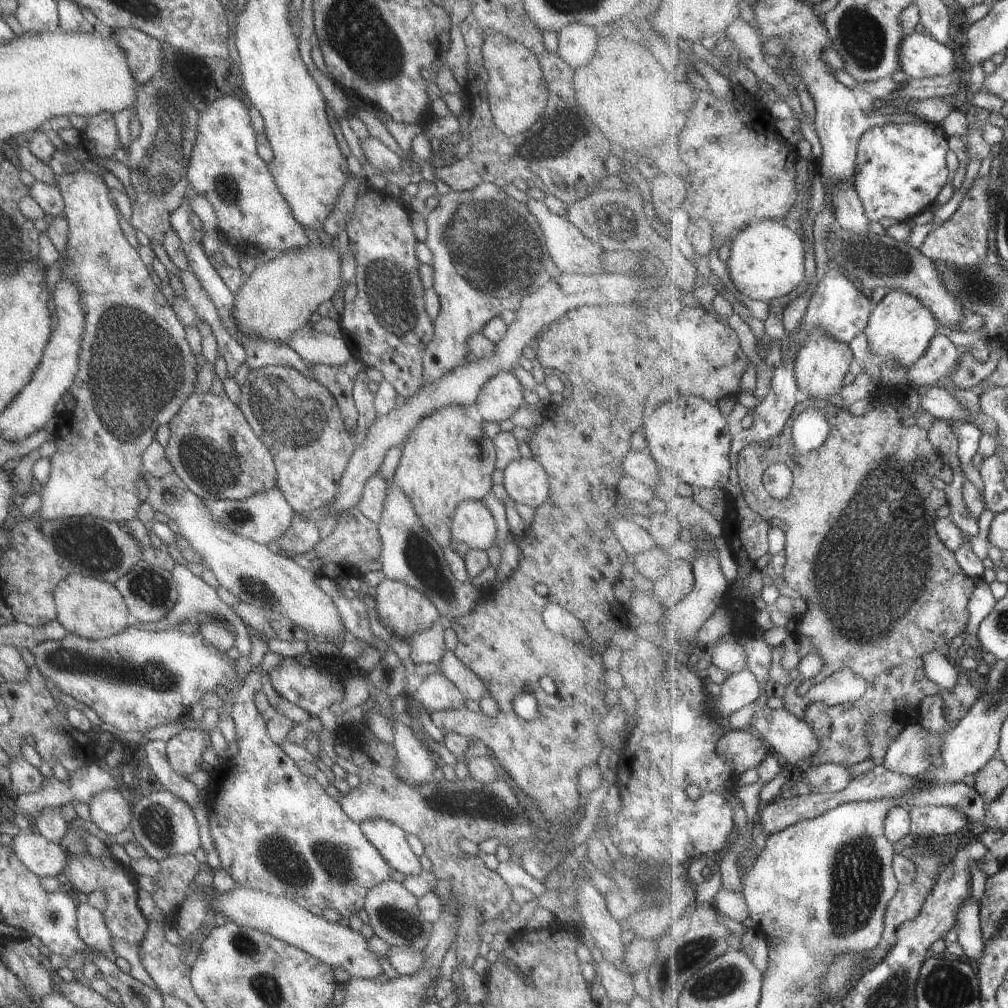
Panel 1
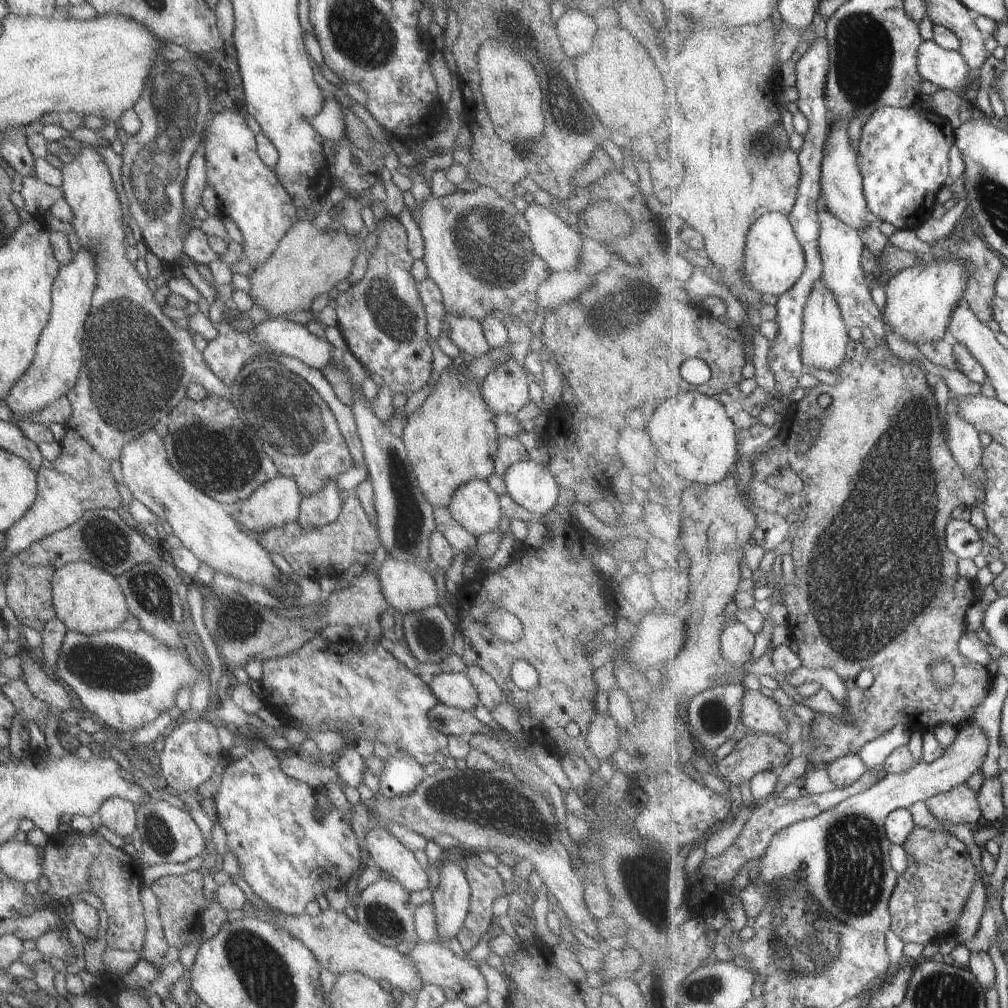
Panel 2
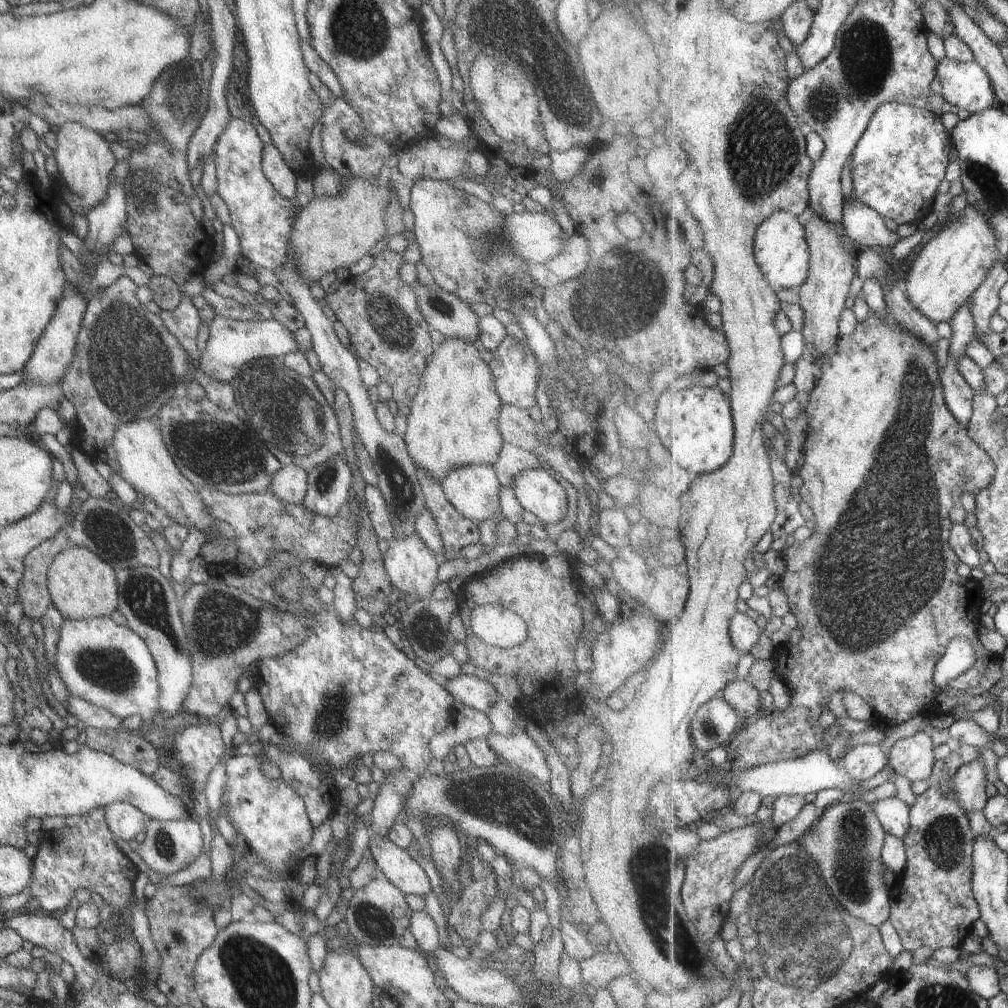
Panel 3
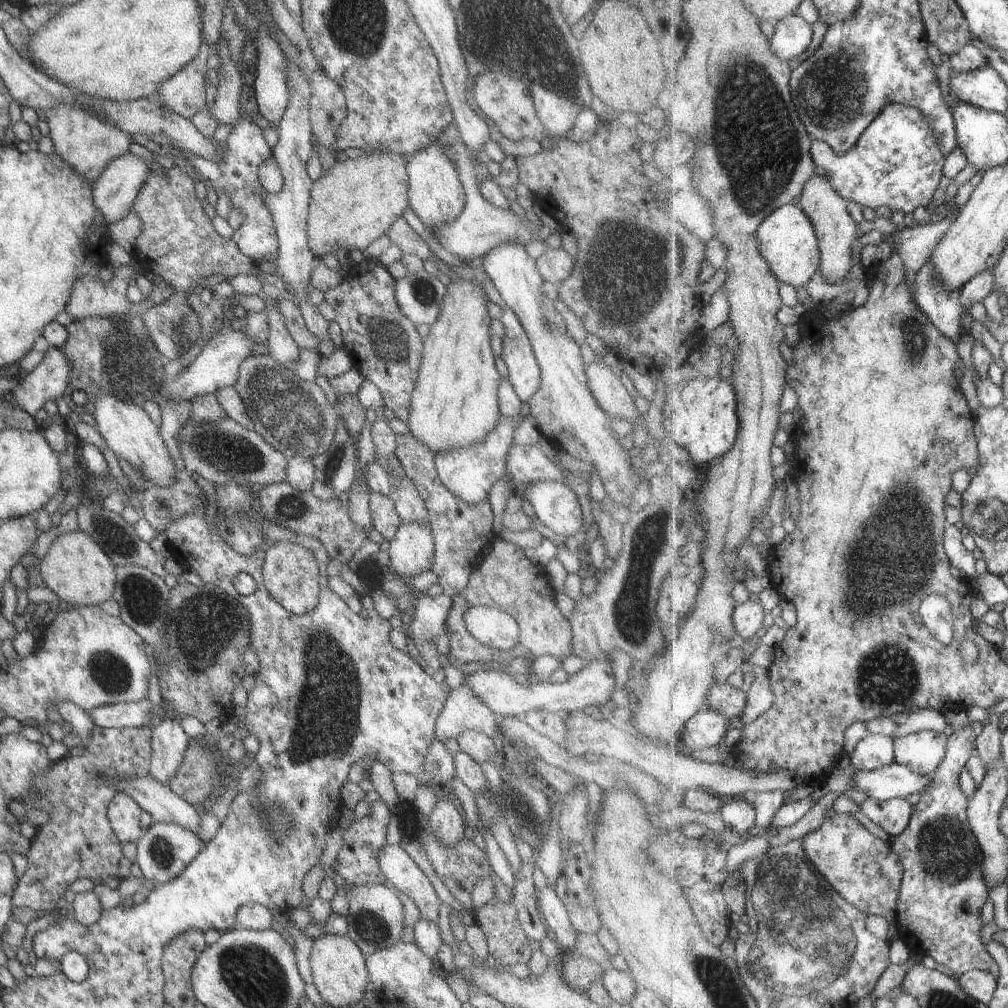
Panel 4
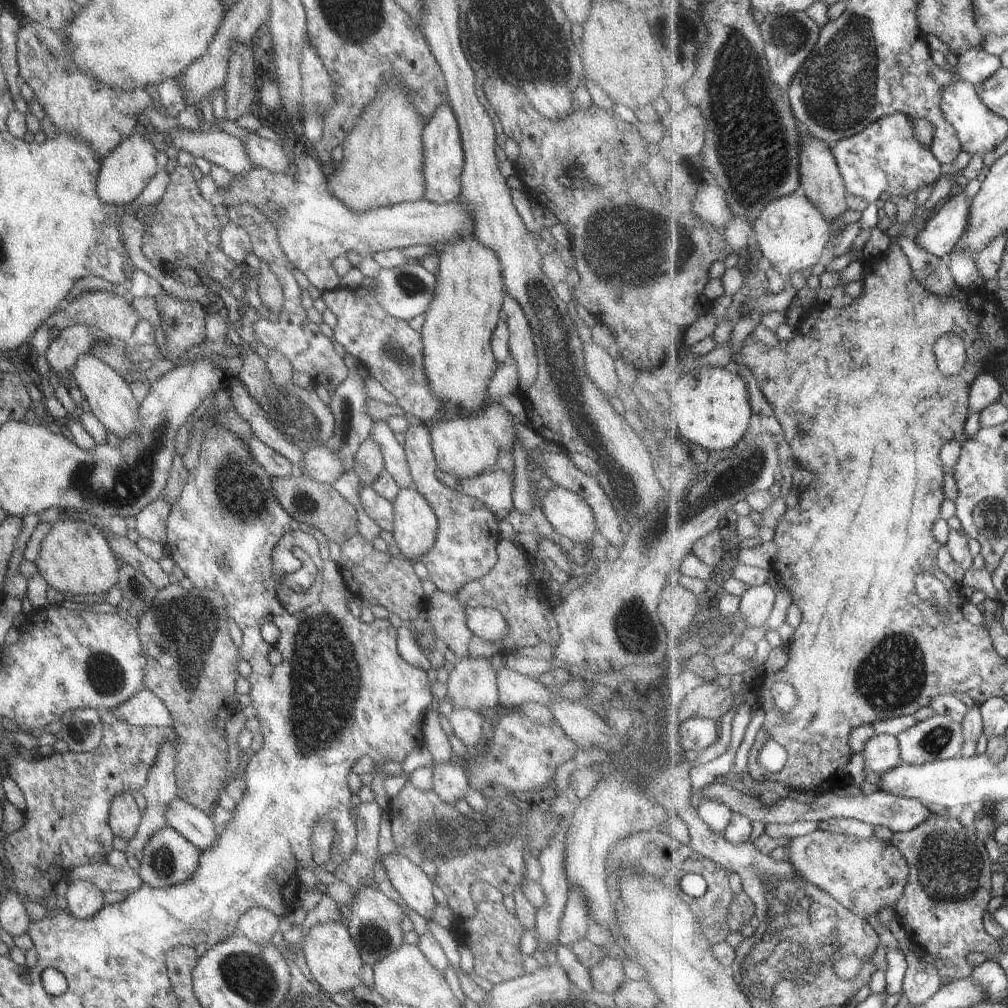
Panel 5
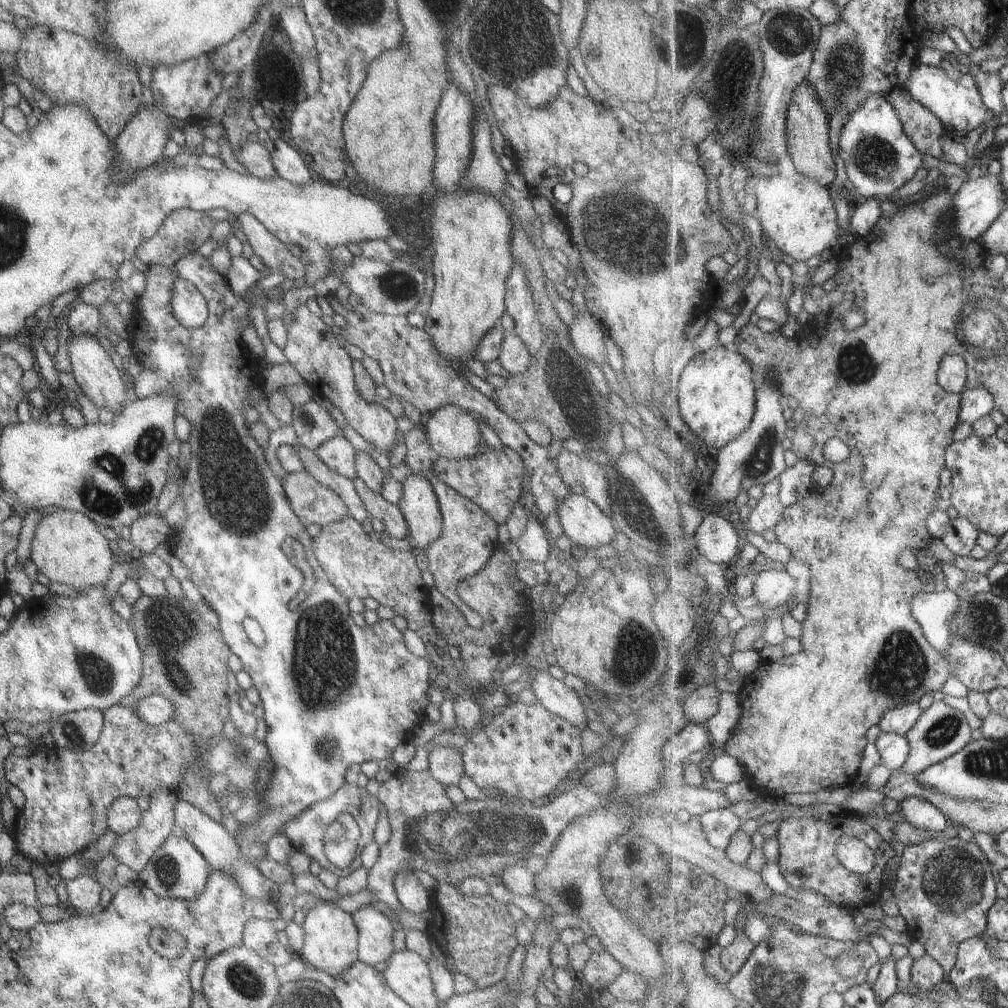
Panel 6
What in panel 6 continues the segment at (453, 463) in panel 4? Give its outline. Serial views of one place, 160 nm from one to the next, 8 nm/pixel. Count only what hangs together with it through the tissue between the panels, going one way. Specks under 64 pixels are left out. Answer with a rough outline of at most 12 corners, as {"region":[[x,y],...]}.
{"region":[[444,404],[420,427],[435,457],[457,460],[485,444],[466,409]]}

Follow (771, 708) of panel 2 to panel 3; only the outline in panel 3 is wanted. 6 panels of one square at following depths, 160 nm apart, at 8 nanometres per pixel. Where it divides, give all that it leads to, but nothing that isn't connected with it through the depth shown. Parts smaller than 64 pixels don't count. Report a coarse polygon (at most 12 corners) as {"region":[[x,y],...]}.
{"region":[[739,679],[721,694],[743,722],[766,712],[762,693]]}

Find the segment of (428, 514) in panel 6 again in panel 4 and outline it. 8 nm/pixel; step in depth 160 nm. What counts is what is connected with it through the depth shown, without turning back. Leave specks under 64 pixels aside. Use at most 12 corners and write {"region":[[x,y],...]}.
{"region":[[400,523],[386,552],[409,580],[430,570],[428,523]]}

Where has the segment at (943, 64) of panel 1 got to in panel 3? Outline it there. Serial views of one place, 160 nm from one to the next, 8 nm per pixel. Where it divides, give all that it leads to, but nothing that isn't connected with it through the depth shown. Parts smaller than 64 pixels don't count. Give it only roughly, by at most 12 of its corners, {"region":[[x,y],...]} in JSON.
{"region":[[945,56],[936,76],[944,100],[972,114],[998,105],[980,62]]}

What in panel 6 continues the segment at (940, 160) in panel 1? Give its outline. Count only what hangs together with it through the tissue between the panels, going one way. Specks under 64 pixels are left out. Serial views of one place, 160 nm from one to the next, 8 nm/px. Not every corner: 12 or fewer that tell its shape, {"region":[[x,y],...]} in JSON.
{"region":[[878,94],[843,126],[849,184],[893,194],[925,166]]}

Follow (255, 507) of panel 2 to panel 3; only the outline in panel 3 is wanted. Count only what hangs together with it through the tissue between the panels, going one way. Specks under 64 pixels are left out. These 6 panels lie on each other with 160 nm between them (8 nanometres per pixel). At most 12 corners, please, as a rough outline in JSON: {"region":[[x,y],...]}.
{"region":[[287,463],[267,488],[277,500],[301,505],[306,472]]}

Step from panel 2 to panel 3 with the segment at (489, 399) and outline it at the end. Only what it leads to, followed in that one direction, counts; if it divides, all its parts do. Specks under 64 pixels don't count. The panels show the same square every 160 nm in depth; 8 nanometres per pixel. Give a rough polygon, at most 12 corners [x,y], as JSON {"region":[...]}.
{"region":[[505,335],[488,367],[502,405],[535,404],[538,370],[525,344]]}

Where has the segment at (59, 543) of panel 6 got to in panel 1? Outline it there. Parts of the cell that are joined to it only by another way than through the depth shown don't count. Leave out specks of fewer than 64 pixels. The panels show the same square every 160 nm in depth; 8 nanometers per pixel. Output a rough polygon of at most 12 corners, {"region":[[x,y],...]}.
{"region":[[67,574],[52,593],[56,622],[100,640],[133,618],[114,584]]}

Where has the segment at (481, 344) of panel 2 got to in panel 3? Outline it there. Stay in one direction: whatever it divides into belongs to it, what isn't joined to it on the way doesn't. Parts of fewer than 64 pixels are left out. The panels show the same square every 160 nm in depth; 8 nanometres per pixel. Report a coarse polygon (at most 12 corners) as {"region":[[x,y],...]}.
{"region":[[433,281],[411,284],[428,330],[475,343],[478,317]]}

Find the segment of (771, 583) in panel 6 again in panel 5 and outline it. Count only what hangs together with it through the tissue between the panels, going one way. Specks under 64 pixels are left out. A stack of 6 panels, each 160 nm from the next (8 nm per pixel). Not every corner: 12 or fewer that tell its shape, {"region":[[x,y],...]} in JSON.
{"region":[[769,583],[743,593],[739,607],[747,626],[771,616],[777,592]]}

